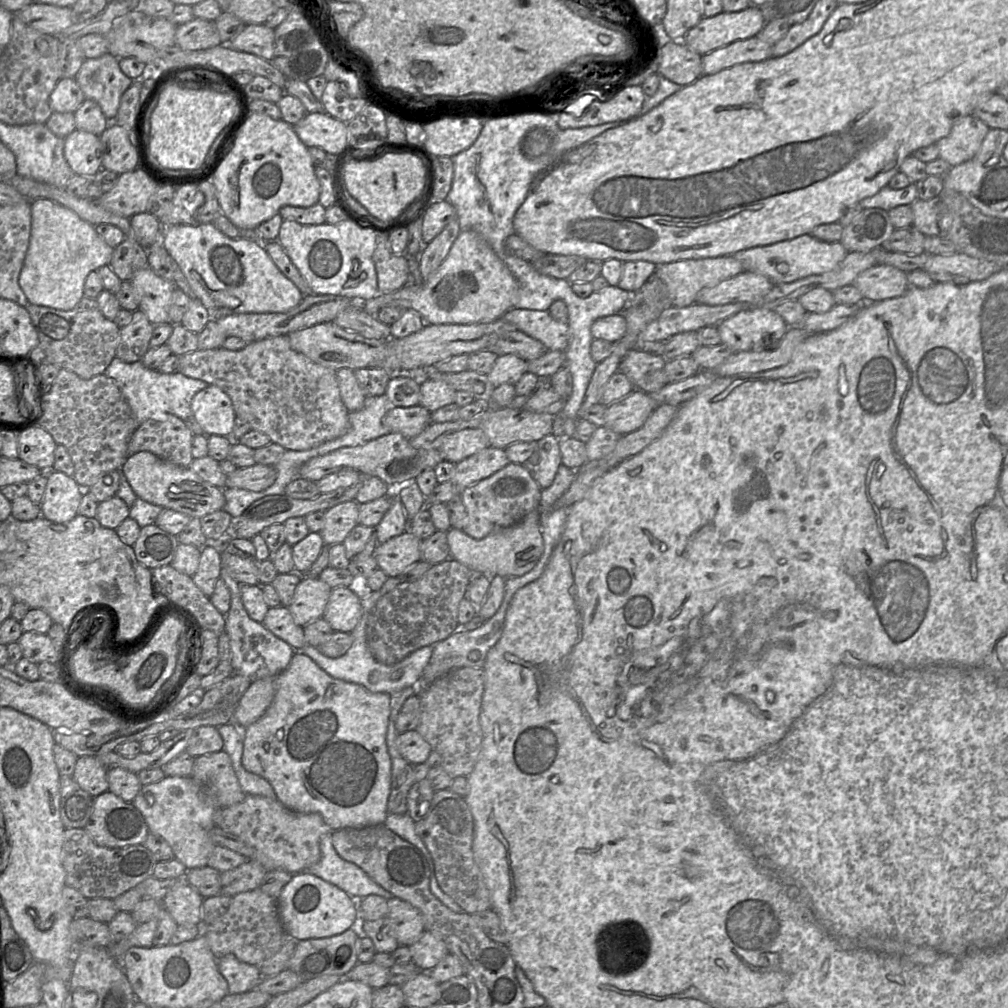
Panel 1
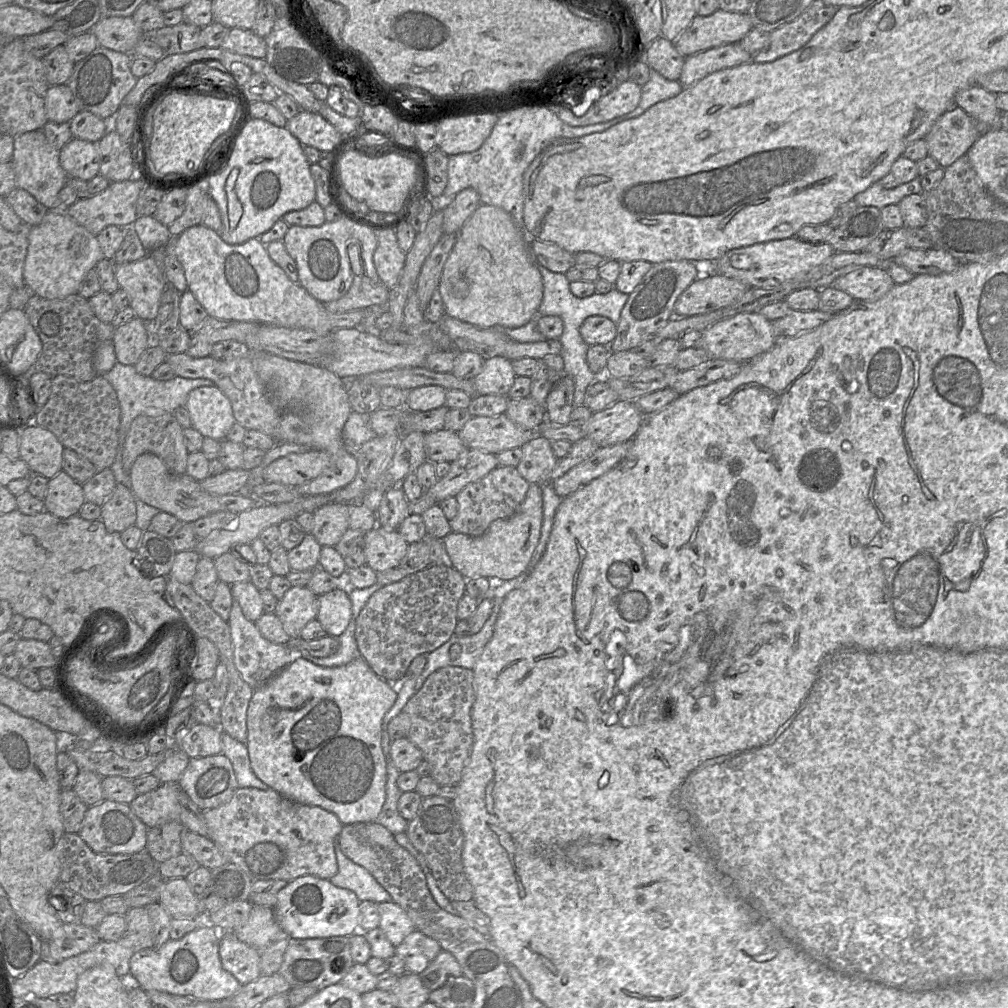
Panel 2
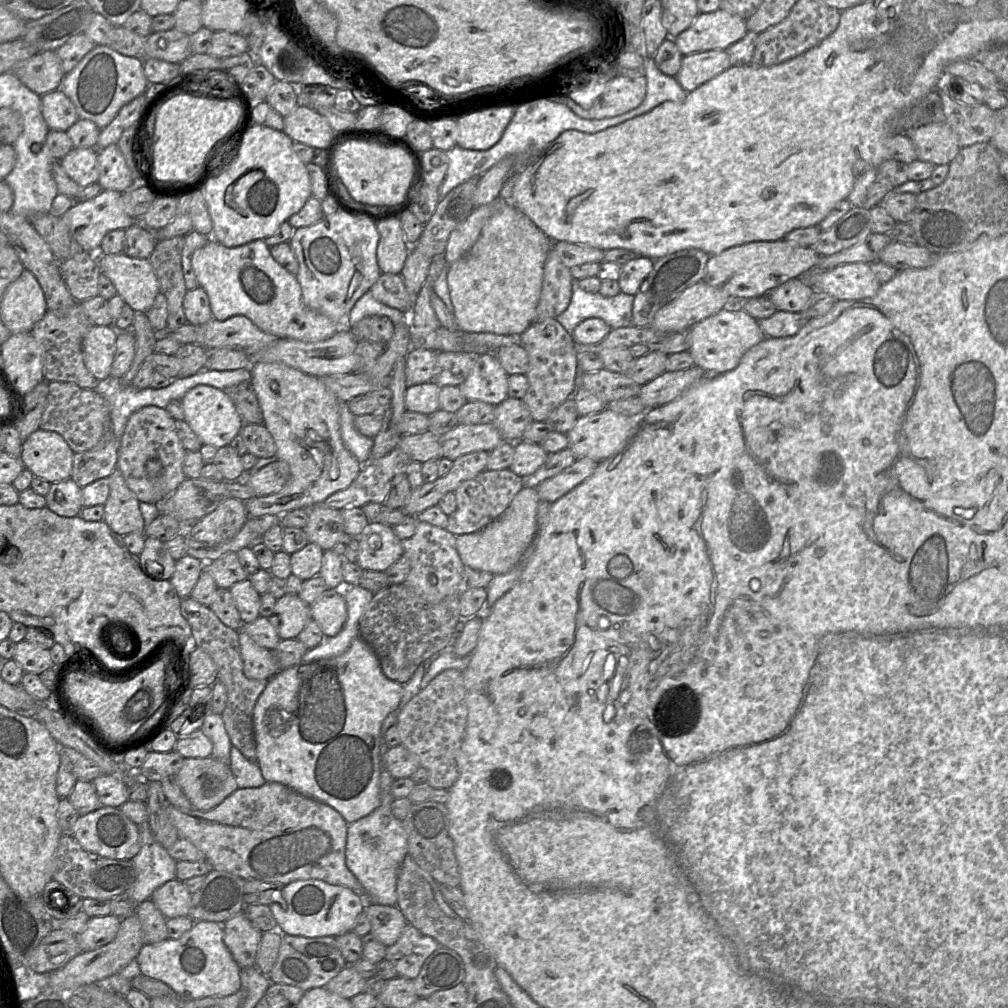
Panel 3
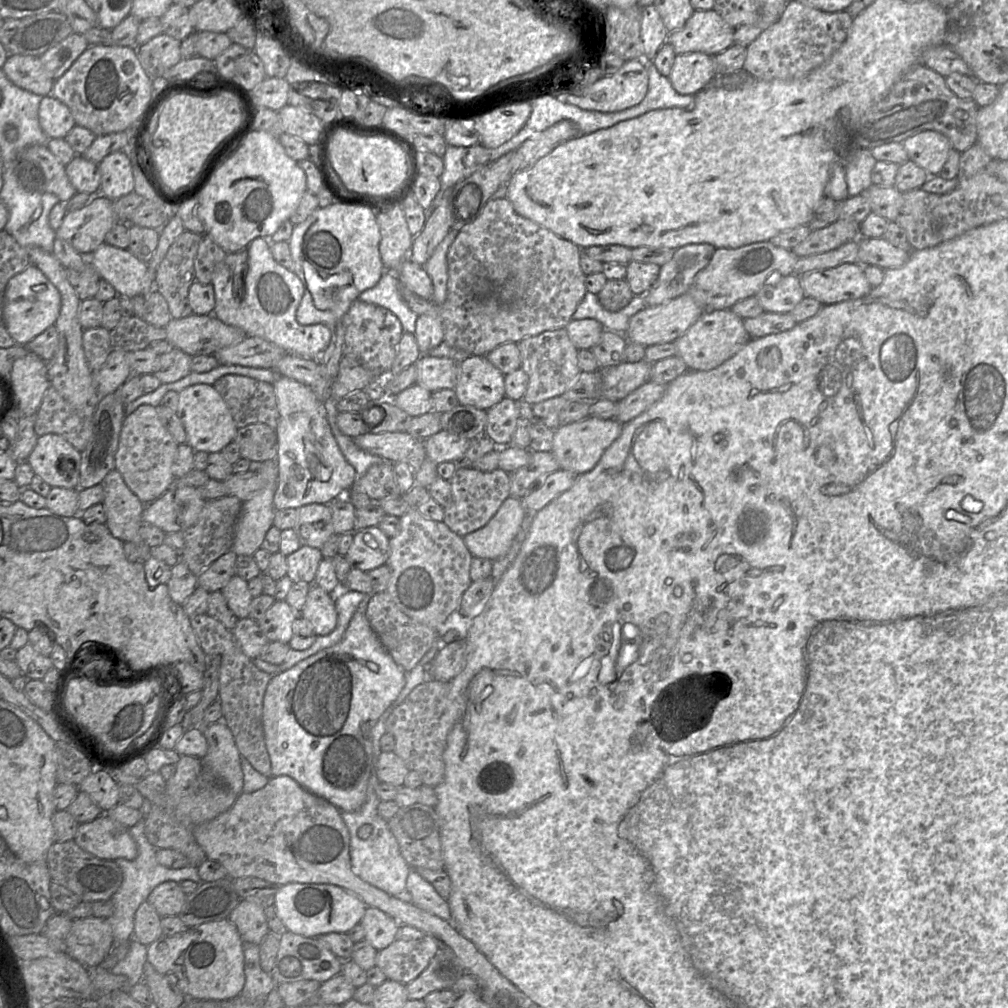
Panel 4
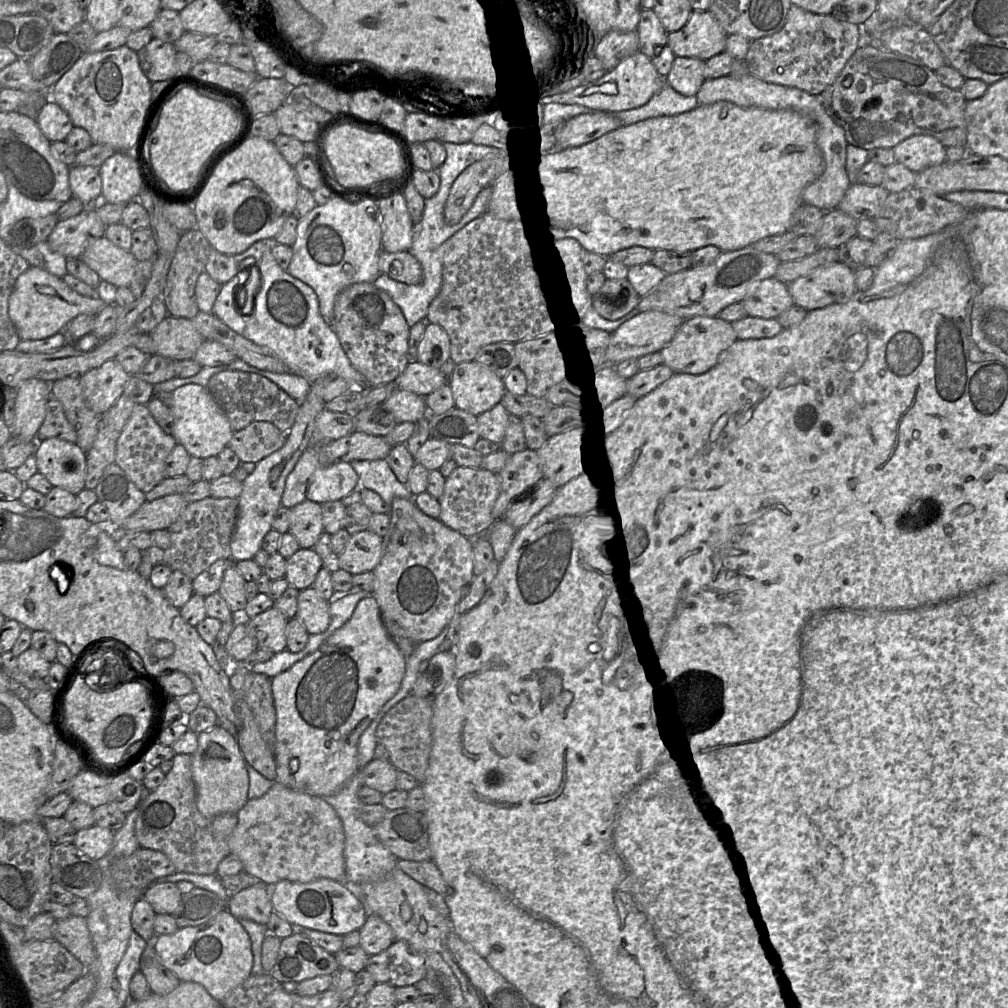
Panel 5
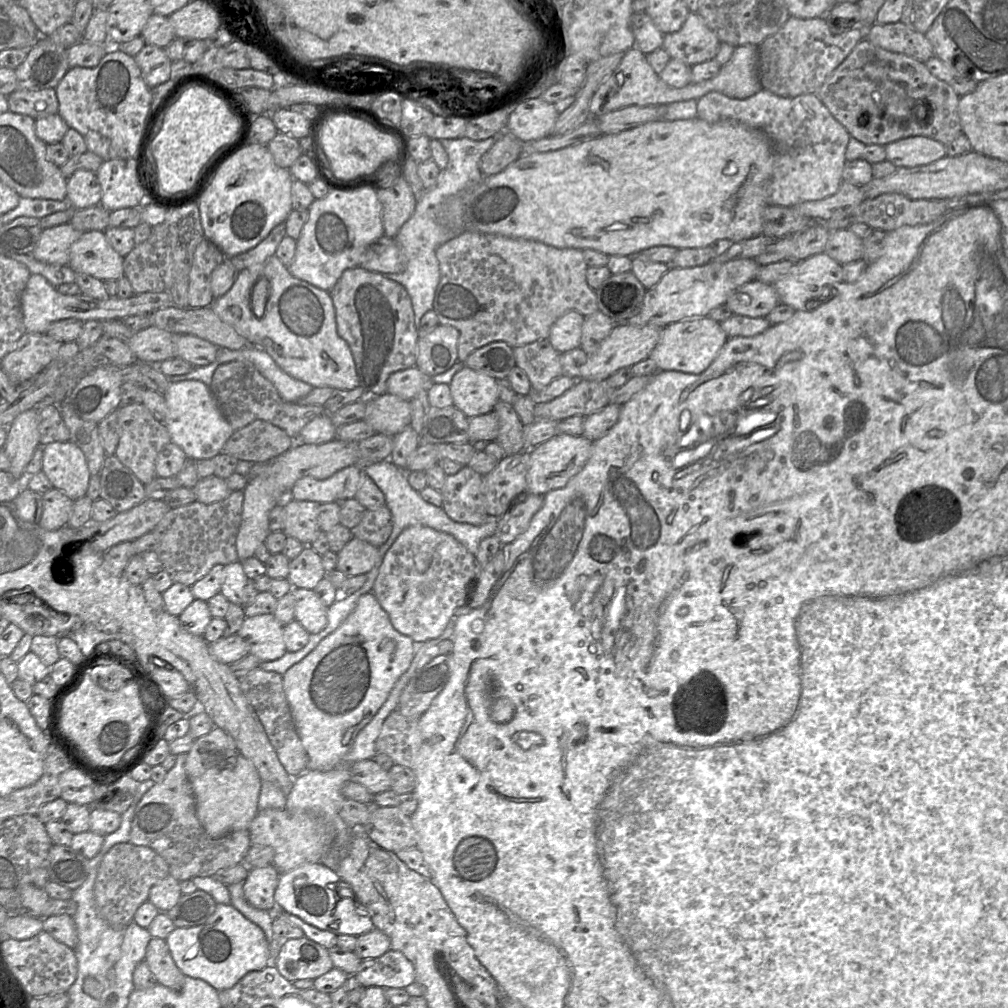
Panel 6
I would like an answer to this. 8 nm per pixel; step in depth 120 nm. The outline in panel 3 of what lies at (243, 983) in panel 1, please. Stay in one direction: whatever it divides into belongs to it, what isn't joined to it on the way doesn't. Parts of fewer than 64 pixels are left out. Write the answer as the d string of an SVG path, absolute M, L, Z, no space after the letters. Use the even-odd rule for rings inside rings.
M243 912L224 923L224 944L241 969L256 966L262 934Z

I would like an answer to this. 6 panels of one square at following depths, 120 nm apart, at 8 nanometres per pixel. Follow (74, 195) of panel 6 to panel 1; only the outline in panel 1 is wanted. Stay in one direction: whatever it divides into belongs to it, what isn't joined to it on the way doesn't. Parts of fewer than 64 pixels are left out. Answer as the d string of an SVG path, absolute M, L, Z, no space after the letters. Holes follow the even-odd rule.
M75 129L64 138L64 157L75 175L93 177L102 169L104 146L100 137Z

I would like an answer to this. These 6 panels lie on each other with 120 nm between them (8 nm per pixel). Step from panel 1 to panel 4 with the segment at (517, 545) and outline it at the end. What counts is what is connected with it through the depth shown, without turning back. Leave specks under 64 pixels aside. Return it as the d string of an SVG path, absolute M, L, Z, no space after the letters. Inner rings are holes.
M508 497L486 525L462 537L467 549L473 557L492 561L505 556L526 514L520 499Z

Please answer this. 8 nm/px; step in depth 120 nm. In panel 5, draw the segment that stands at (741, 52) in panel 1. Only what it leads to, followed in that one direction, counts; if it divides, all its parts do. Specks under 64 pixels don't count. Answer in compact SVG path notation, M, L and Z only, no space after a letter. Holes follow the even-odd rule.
M677 56L665 77L666 83L682 95L696 95L705 81L704 70L704 60Z

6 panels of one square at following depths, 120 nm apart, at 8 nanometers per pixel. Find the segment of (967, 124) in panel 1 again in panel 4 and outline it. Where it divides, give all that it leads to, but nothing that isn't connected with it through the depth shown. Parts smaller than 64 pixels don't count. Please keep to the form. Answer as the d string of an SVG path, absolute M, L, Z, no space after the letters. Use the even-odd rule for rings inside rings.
M927 130L908 137L902 142L909 160L923 168L930 176L938 176L953 150L943 134Z

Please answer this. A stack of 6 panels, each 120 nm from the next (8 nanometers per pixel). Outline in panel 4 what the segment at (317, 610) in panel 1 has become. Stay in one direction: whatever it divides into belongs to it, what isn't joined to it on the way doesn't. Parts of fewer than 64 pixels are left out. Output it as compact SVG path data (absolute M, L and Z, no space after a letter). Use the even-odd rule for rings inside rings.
M275 600L264 616L256 620L270 642L289 644L293 635L293 622L299 617L285 600Z

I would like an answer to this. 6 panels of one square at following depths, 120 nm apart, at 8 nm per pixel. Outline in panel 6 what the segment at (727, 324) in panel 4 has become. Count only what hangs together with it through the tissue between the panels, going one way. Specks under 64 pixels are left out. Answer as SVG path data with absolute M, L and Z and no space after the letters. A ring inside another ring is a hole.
M709 317L681 320L661 329L659 341L649 358L655 362L658 371L700 374L711 365L727 340L721 325Z

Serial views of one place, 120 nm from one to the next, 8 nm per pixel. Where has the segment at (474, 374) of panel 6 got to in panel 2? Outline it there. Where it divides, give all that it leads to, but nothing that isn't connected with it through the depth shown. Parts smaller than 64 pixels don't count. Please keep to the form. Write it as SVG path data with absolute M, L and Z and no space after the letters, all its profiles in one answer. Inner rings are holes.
M488 356L473 382L477 395L507 396L515 377L511 360L503 356Z

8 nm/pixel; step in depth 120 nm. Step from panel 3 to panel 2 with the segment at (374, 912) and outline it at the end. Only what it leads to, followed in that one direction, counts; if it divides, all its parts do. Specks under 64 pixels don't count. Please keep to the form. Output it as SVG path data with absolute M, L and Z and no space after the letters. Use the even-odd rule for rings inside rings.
M394 902L378 904L380 914L379 928L395 947L415 930L406 912Z

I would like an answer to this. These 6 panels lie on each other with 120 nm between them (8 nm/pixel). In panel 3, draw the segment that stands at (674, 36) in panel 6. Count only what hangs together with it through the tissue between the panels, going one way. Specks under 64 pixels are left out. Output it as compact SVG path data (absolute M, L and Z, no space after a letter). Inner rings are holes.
M724 9L699 13L692 25L675 38L681 54L726 50L747 33L746 20Z

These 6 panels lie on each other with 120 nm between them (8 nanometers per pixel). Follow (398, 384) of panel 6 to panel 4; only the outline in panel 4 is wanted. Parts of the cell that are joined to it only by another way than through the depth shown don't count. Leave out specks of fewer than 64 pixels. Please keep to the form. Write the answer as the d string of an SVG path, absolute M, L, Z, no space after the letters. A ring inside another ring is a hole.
M422 355L415 363L416 384L431 393L454 389L458 377L458 362L447 357Z

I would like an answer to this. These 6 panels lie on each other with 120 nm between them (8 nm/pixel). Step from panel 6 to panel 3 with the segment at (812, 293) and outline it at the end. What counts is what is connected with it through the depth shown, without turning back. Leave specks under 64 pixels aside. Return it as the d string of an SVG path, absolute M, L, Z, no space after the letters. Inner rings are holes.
M864 262L844 263L823 271L814 267L799 278L816 291L825 292L836 300L871 298L882 285L870 264Z

